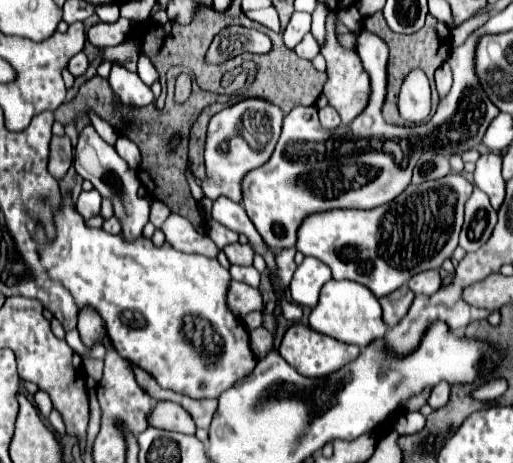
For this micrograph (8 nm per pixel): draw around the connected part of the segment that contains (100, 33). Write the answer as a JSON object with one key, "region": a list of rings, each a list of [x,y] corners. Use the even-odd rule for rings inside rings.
{"region":[[[119,18],[115,24],[95,24],[87,30],[87,40],[95,46],[95,48],[109,48],[109,46],[117,46],[121,42],[125,42],[127,34],[131,34],[133,30],[133,22],[127,18]]]}

